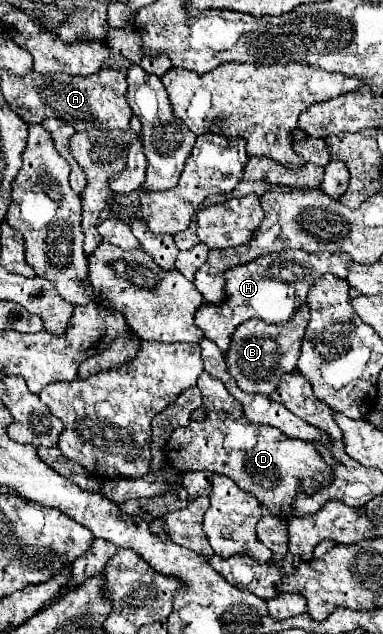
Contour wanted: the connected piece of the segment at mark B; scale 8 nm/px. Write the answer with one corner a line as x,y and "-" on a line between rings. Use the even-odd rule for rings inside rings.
301,305
301,309
297,309
293,319
283,325
269,325
269,323
263,323
261,319
249,319
249,321
241,323
237,327
237,331
233,333
231,349
225,355
229,373
235,377
237,385
245,393
271,395
273,389
277,387
279,377
297,369
301,339
303,339
307,323
309,323
307,305

